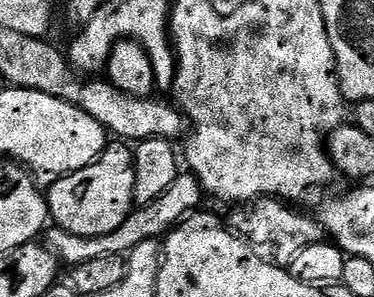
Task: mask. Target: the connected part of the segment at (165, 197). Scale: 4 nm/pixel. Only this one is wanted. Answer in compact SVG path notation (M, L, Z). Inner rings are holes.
M182 171L174 179L174 183L170 183L170 187L166 187L163 195L154 199L154 203L139 206L128 216L126 223L122 223L122 227L118 227L118 231L110 231L110 235L83 237L82 235L70 235L70 231L52 227L47 230L46 245L51 249L52 254L63 264L65 261L65 266L68 267L87 263L89 259L102 259L102 255L114 255L115 257L126 255L130 251L134 251L134 247L138 247L138 243L163 238L185 217L197 212L201 208L200 197L202 198L202 190L199 181L192 176L191 172Z

